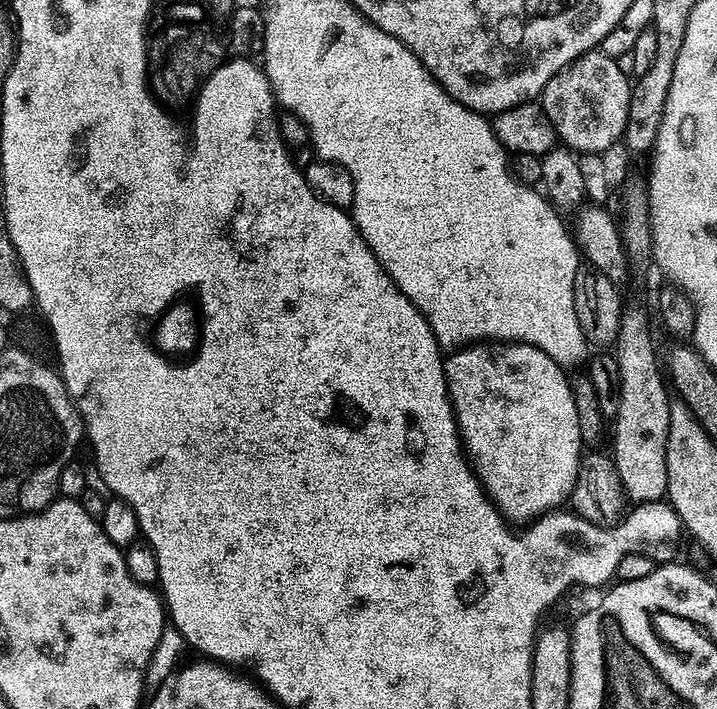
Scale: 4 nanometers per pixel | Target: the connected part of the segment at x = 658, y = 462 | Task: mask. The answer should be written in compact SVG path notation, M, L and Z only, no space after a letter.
M628 303L621 307L614 355L618 362L620 401L614 417L616 433L612 436L610 455L629 501L664 500L668 495L666 442L670 434L670 388L662 372L660 377L656 369L656 344L652 341L652 324L646 309Z

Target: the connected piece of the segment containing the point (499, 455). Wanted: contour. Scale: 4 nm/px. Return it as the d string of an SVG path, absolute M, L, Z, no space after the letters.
M477 342L469 344L459 350L453 351L444 361L444 377L448 383L448 397L452 403L452 412L456 416L456 429L460 432L460 443L464 449L464 454L472 471L476 473L480 487L485 496L491 500L493 507L500 512L505 521L524 520L531 522L553 510L559 509L560 504L571 497L574 490L574 482L578 478L580 461L582 459L582 441L580 431L578 430L578 410L574 410L574 398L576 395L572 392L569 373L560 367L550 354L542 354L529 344L509 344L507 342Z

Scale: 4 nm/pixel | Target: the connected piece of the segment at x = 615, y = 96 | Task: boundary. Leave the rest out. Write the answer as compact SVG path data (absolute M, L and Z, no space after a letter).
M599 50L584 52L577 60L566 65L561 72L554 74L554 78L550 78L550 82L546 82L544 91L538 97L538 103L543 108L546 118L550 118L557 137L577 153L603 153L624 135L624 127L630 110L632 84L629 73L625 69L624 73L619 66L620 64L615 59L607 57Z

